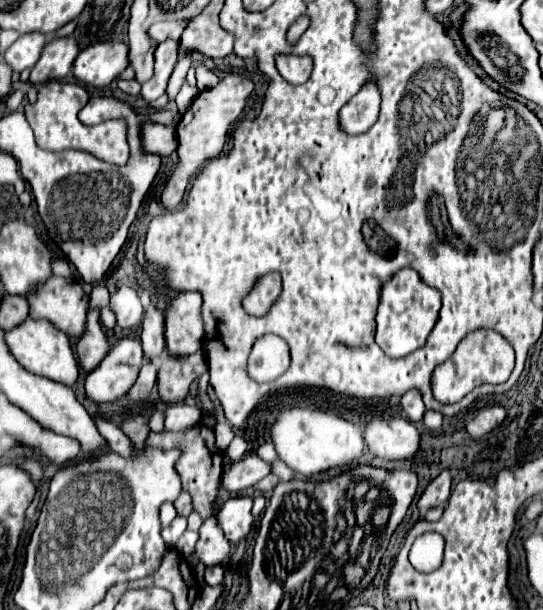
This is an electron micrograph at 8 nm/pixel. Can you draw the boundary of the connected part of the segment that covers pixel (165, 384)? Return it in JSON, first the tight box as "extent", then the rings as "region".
{"extent":[158,352,208,404],"region":[[[196,352],[184,358],[162,358],[158,370],[158,394],[166,404],[182,402],[188,396],[194,378],[208,370],[204,354]]]}

